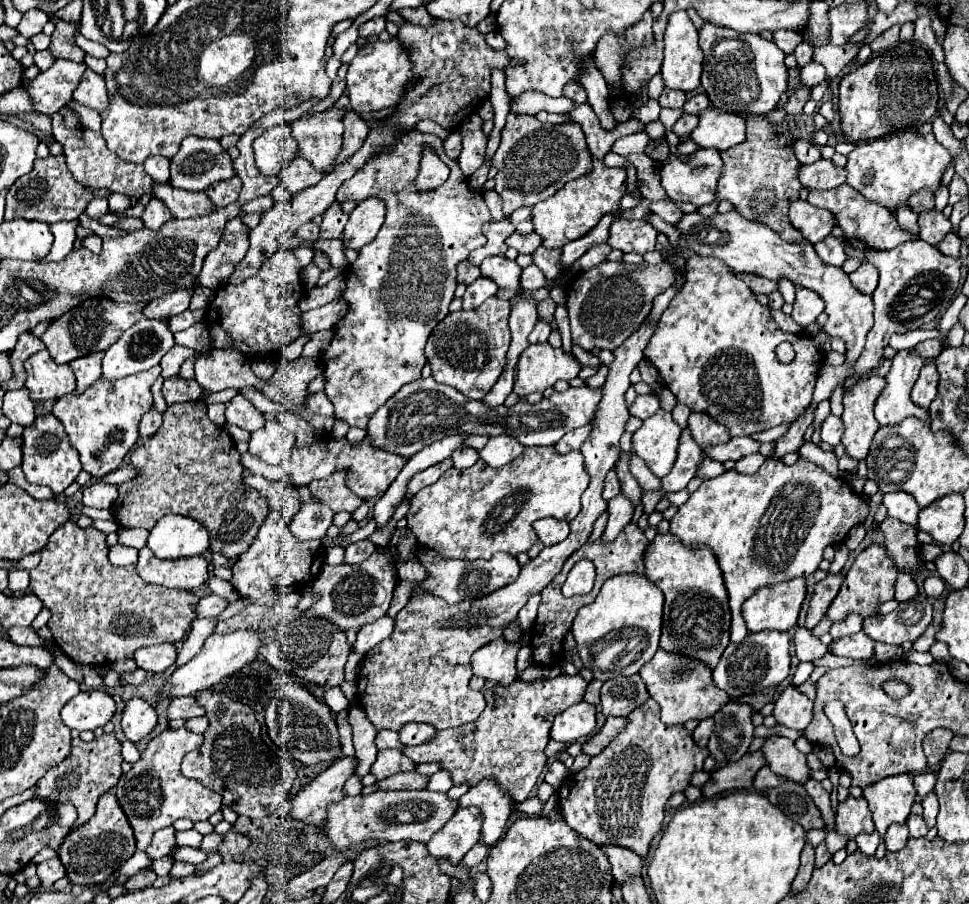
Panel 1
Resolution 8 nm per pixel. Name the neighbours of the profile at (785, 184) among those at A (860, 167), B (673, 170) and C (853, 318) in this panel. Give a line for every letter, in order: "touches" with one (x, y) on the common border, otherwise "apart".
A: apart
B: touches (720, 175)
C: touches (766, 225)

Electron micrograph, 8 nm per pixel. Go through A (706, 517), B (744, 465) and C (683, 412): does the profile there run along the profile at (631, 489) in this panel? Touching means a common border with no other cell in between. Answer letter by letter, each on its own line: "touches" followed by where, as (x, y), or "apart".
A: apart
B: apart
C: apart

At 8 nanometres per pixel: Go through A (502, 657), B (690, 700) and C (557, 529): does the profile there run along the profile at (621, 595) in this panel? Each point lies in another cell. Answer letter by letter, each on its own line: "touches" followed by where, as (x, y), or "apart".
A: apart
B: touches (648, 661)
C: apart

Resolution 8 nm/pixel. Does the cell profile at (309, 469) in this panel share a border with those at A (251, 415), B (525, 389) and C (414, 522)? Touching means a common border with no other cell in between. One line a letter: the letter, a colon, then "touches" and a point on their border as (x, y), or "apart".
A: apart
B: apart
C: apart

